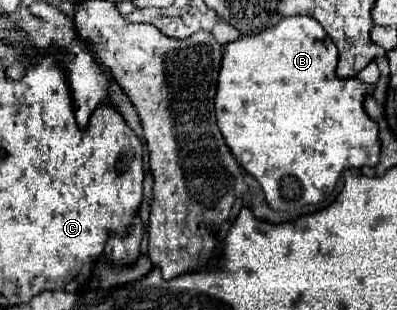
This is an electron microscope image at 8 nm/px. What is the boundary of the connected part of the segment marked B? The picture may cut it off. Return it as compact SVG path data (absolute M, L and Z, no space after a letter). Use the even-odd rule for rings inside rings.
M290 16L290 18L284 18L274 28L270 28L270 30L258 34L258 36L242 36L236 42L226 44L226 48L224 48L222 68L220 68L220 76L218 76L218 92L216 92L216 118L218 118L218 126L220 126L220 132L222 132L224 140L226 140L228 148L236 156L238 164L260 182L260 186L264 190L264 196L266 196L266 202L270 204L272 210L288 212L292 208L300 208L300 206L306 206L306 204L324 202L334 192L338 176L346 168L376 166L378 160L380 160L378 124L374 120L370 120L368 114L364 112L364 98L368 94L372 94L372 86L360 82L358 78L338 78L336 76L336 64L338 64L338 50L336 50L334 42L326 36L324 28L314 18L310 18L310 16Z

